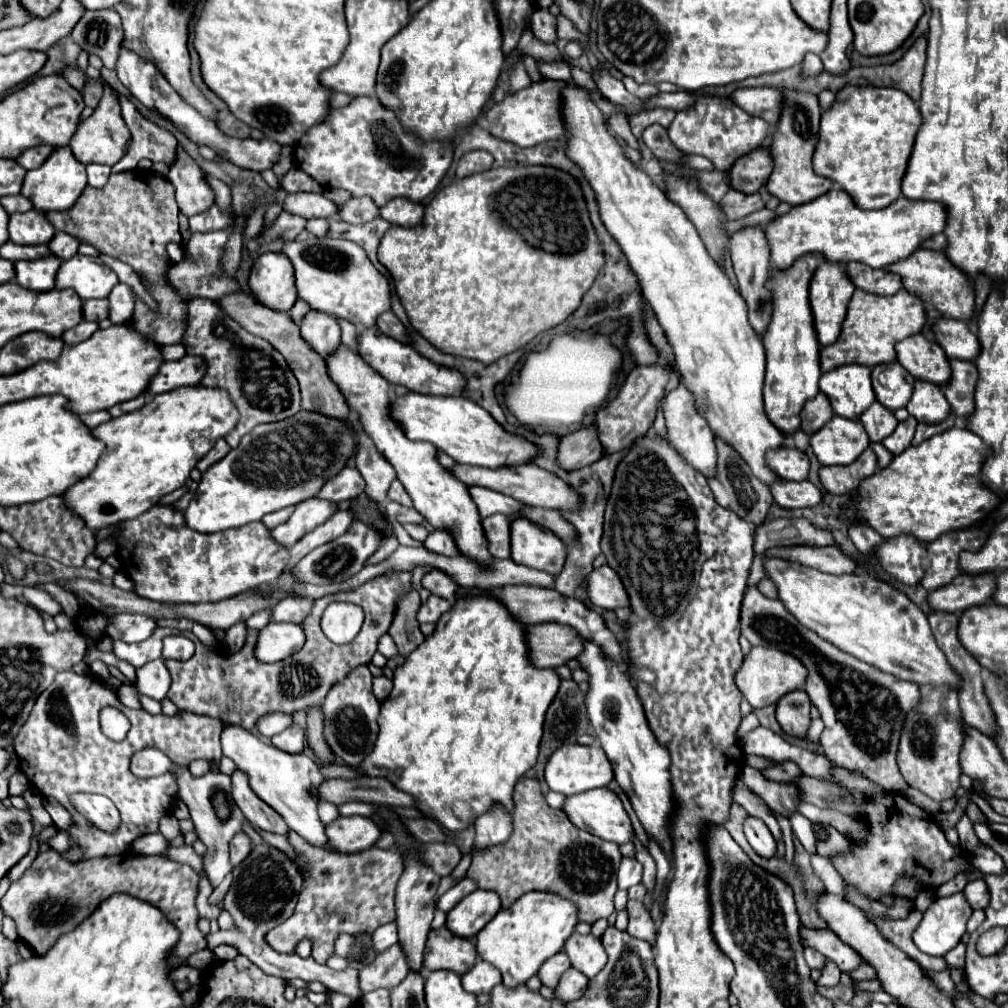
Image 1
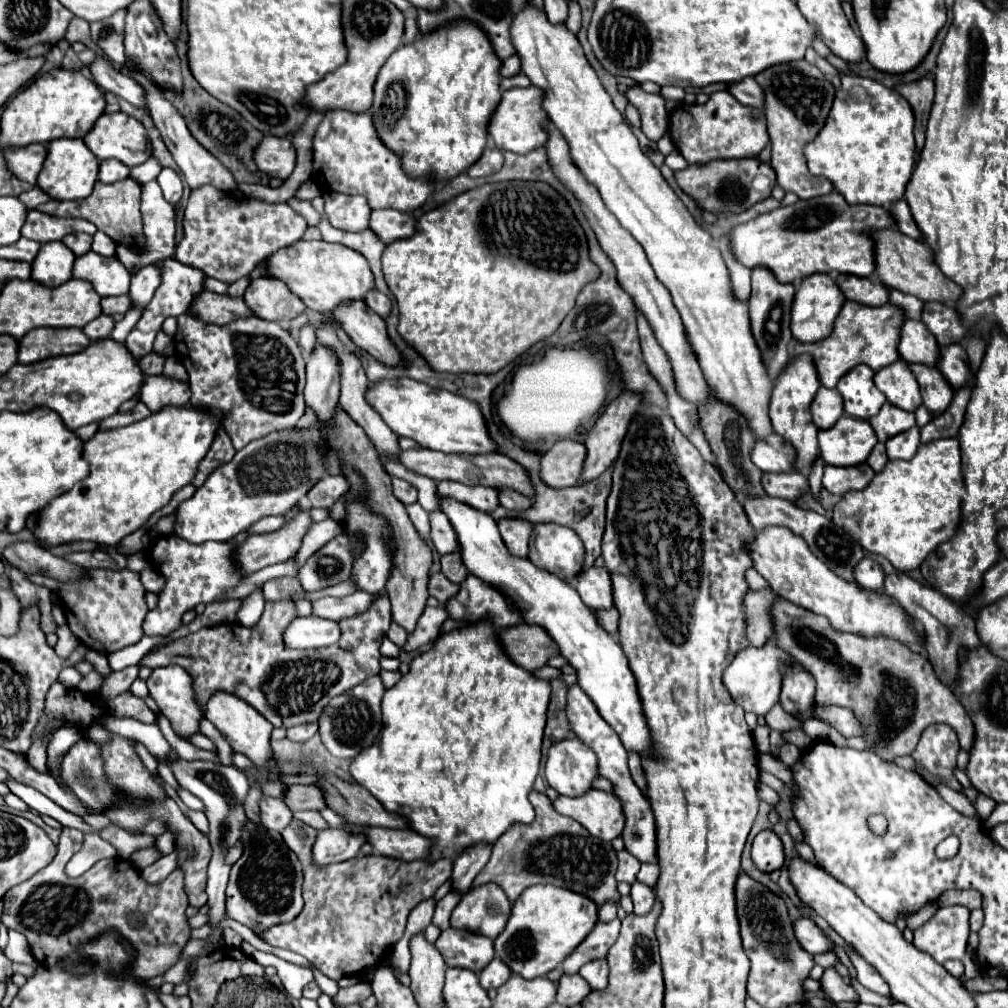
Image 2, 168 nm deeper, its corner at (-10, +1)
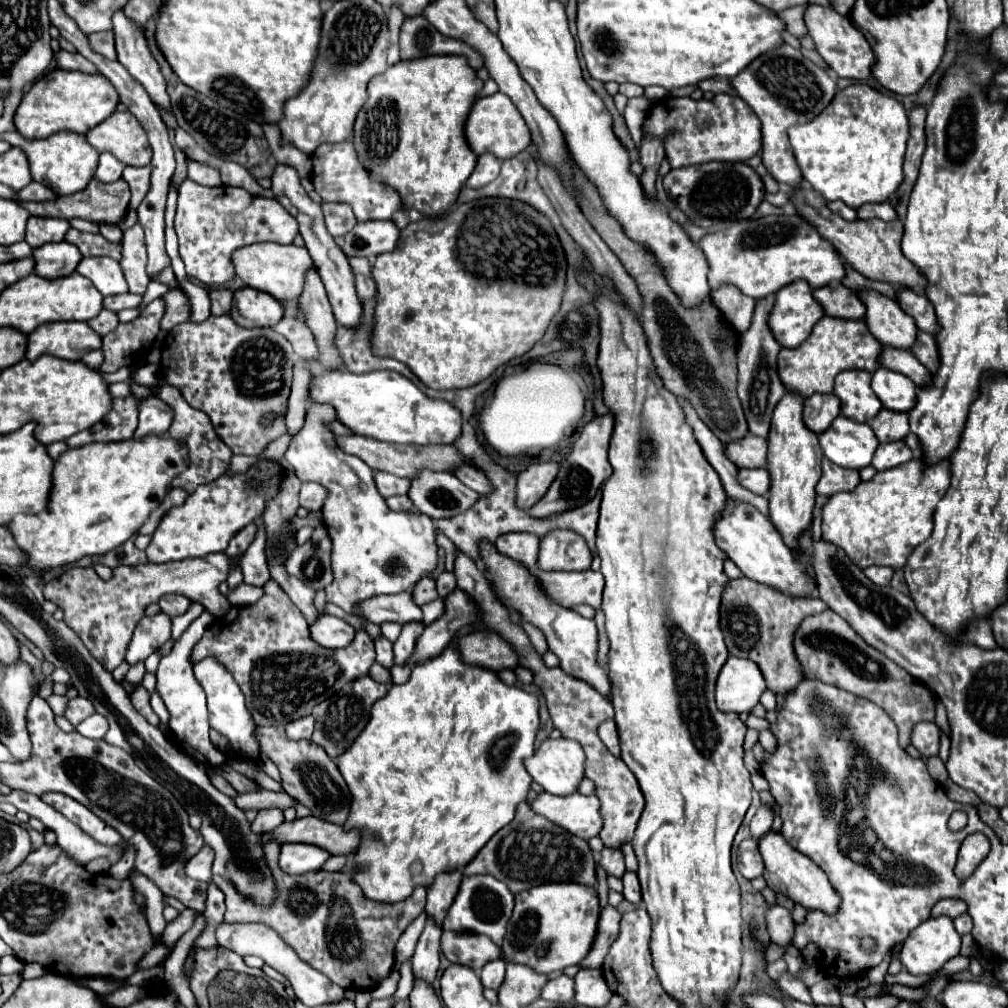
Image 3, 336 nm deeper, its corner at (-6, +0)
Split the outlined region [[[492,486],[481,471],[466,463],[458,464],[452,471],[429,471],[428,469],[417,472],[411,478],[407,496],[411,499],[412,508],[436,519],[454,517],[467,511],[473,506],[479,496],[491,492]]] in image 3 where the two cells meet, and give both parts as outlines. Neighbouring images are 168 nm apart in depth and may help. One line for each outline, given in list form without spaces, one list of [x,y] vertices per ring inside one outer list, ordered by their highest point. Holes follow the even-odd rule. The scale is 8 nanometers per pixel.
[[[466,463],[458,464],[455,469],[450,471],[469,489],[473,489],[480,496],[487,495],[488,492],[491,492],[492,486],[489,485],[489,482],[482,474],[481,471],[475,469],[473,466],[469,466]]]
[[[449,471],[417,472],[411,478],[408,493],[412,508],[436,519],[454,517],[467,511],[479,498]]]

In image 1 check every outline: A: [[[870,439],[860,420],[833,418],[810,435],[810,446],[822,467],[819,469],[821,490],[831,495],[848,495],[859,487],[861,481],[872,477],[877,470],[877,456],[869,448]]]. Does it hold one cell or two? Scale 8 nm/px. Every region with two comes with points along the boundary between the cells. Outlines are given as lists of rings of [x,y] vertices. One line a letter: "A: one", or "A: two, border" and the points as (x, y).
A: two, border (868, 448), (848, 464), (822, 466)

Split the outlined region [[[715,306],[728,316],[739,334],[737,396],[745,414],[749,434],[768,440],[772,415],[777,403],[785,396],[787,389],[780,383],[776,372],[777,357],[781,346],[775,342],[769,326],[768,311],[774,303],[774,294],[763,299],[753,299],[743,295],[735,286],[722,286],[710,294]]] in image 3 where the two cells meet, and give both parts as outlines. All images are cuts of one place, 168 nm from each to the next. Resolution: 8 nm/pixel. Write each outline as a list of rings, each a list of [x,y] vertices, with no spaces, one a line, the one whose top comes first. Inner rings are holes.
[[[722,286],[710,294],[715,306],[728,316],[738,334],[748,330],[752,323],[756,299],[743,295],[735,286]]]
[[[774,294],[767,298],[756,300],[753,319],[748,330],[739,335],[738,342],[738,377],[737,396],[745,414],[749,434],[768,440],[772,415],[777,403],[785,396],[787,389],[780,383],[776,372],[777,357],[781,346],[775,342],[769,326],[767,326],[768,311],[774,303]]]

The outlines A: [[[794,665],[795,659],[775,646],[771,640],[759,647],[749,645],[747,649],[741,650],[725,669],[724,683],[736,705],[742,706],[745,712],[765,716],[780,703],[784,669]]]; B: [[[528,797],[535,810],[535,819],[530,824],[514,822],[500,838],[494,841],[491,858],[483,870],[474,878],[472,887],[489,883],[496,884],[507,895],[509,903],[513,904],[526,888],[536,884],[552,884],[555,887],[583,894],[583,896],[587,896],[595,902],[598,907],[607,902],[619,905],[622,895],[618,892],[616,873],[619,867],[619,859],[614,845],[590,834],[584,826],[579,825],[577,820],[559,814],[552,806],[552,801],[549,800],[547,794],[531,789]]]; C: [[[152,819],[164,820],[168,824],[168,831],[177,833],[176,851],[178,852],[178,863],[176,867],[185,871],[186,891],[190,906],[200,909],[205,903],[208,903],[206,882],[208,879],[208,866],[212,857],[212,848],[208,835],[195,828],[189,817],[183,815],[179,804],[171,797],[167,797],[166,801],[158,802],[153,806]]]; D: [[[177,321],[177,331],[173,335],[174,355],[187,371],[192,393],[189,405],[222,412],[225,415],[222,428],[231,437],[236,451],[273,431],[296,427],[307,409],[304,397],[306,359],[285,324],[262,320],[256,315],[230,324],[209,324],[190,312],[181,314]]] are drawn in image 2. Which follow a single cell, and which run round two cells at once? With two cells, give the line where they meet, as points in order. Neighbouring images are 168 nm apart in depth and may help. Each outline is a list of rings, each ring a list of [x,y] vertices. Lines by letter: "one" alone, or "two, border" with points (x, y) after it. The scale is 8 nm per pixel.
A: one
B: one
C: one
D: one

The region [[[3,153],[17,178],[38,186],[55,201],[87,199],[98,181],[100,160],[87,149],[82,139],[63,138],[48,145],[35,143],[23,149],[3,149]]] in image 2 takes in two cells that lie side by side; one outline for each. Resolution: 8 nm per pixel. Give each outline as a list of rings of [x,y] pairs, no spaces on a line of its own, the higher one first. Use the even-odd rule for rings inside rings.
[[[58,139],[47,145],[47,158],[38,174],[36,186],[55,201],[87,199],[98,181],[99,168],[100,160],[87,149],[82,139]]]
[[[35,143],[23,149],[3,149],[10,170],[17,178],[36,185],[37,177],[47,158],[47,145]]]

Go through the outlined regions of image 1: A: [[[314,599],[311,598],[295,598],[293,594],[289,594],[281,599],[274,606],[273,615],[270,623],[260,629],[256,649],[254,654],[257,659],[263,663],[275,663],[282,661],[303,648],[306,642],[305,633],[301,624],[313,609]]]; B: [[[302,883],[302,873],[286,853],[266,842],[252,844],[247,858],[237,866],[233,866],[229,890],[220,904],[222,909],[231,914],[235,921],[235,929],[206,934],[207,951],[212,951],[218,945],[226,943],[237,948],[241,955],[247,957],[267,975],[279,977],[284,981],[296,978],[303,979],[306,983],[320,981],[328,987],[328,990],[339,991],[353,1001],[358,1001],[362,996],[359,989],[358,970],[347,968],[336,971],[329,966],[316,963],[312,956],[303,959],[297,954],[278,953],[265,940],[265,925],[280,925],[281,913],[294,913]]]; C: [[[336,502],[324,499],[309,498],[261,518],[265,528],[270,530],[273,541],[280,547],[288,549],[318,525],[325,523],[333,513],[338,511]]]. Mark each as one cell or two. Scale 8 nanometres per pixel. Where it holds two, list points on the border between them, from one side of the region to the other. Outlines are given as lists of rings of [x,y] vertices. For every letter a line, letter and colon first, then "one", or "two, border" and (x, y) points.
A: two, border (271, 621), (288, 621), (300, 624)
B: one
C: two, border (294, 506), (286, 521), (277, 524), (270, 530)

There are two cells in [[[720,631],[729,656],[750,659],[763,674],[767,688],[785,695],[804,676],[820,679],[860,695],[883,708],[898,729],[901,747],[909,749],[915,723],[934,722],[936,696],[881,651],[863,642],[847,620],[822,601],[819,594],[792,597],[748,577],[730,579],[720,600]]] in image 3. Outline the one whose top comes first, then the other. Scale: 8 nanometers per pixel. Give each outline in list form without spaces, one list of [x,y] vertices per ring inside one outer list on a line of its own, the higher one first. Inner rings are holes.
[[[748,577],[730,579],[720,600],[719,623],[729,656],[750,659],[763,674],[767,688],[775,694],[785,695],[797,687],[804,677],[794,652],[794,635],[807,616],[830,609],[819,594],[792,597],[770,585],[758,583]]]
[[[831,608],[803,619],[794,635],[793,645],[805,677],[836,685],[883,708],[897,726],[901,747],[909,749],[915,723],[934,722],[937,698],[930,688],[881,651],[864,643],[850,623]]]

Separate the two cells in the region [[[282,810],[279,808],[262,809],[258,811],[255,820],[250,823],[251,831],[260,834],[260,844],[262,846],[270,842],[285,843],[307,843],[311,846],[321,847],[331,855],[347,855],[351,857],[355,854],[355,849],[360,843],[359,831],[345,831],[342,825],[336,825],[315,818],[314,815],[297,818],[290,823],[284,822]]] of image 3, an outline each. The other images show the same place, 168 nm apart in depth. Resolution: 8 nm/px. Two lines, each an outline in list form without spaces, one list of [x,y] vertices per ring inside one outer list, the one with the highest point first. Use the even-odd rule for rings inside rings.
[[[279,808],[262,809],[258,811],[255,820],[250,823],[251,831],[255,834],[272,831],[280,823],[284,823],[282,810]]]
[[[314,815],[297,818],[290,823],[280,823],[272,831],[260,834],[262,846],[270,842],[307,843],[311,846],[321,847],[331,855],[355,854],[360,843],[359,831],[345,831],[342,825],[336,825],[315,818]]]

